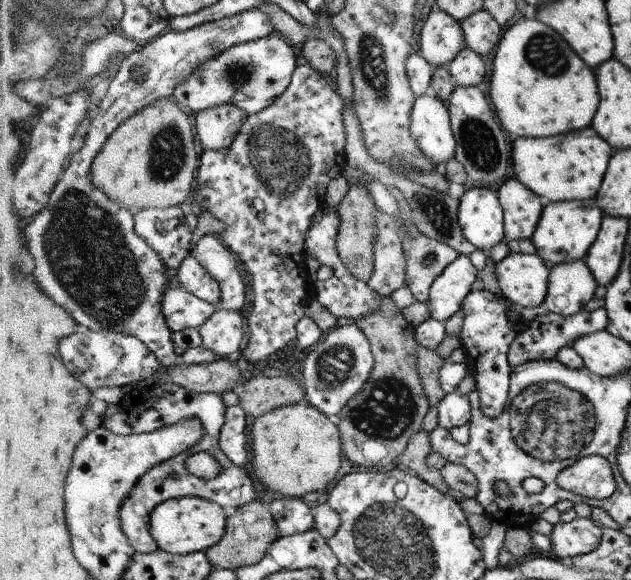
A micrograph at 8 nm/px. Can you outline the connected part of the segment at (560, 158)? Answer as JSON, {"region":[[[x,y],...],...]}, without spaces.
{"region":[[[591,127],[566,135],[536,140],[515,138],[513,162],[517,179],[525,188],[549,203],[589,201],[599,195],[612,148]]]}

